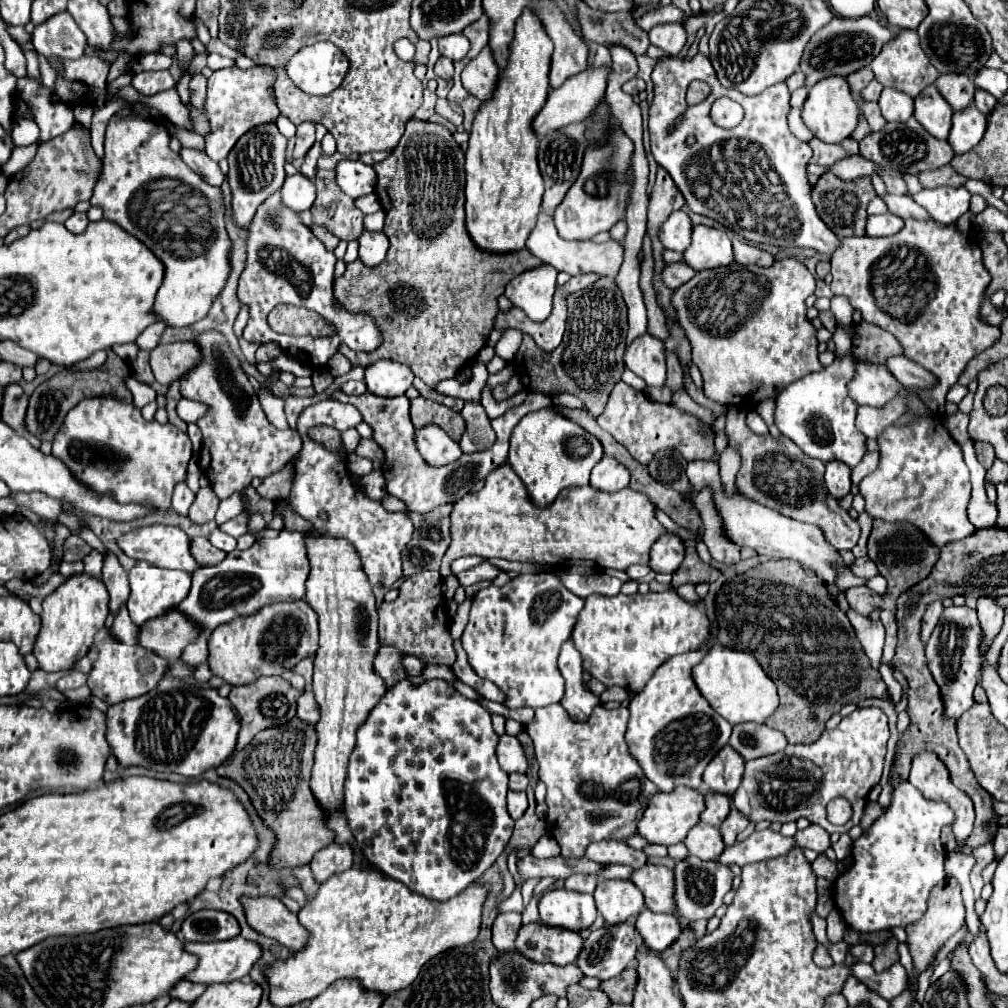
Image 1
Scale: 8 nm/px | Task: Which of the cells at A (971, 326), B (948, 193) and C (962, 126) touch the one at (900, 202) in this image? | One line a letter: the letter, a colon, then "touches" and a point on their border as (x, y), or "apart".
A: touches (917, 219)
B: touches (921, 206)
C: apart

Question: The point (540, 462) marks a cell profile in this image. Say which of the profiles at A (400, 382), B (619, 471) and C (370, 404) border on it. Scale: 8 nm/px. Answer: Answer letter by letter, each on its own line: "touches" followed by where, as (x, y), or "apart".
A: apart
B: touches (593, 468)
C: touches (517, 424)

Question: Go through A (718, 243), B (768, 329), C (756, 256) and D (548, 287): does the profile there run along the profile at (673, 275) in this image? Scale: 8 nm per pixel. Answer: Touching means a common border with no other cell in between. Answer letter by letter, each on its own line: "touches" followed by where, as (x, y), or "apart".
A: touches (689, 265)
B: touches (685, 282)
C: apart
D: apart

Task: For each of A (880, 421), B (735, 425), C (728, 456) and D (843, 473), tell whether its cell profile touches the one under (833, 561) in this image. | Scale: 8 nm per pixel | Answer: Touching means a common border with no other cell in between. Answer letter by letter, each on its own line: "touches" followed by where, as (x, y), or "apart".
A: apart
B: touches (790, 517)
C: touches (721, 482)
D: apart

